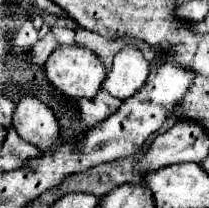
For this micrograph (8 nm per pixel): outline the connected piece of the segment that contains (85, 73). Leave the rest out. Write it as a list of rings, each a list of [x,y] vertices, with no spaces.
[[[59,46],[45,62],[49,82],[71,98],[93,98],[105,78],[105,64],[83,46]]]

